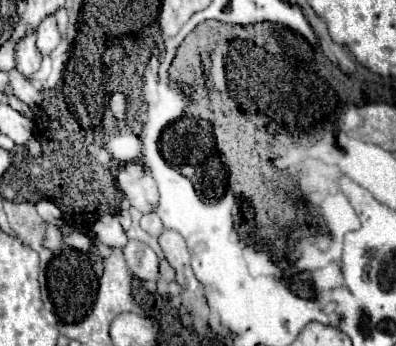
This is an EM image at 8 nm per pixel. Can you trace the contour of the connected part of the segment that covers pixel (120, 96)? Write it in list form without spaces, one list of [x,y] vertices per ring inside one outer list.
[[[114,92],[108,98],[108,108],[112,110],[116,120],[126,120],[126,106],[128,106],[128,100],[126,100],[124,92]]]

